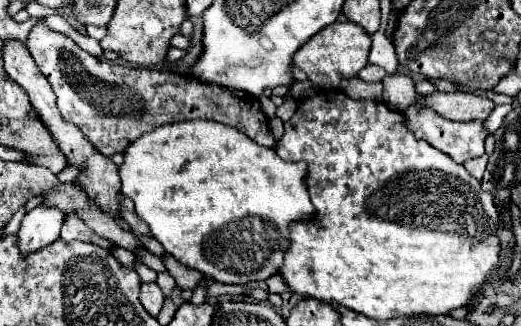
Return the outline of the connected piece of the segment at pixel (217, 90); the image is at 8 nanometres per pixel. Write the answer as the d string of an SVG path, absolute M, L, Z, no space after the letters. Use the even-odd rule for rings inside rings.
M44 21L36 23L30 31L28 49L42 75L46 75L46 79L50 81L56 95L56 107L64 121L74 123L84 133L84 137L106 157L124 153L130 143L134 143L140 135L156 129L158 125L188 119L218 121L240 129L260 145L276 145L268 127L268 119L260 109L260 101L244 91L200 83L190 75L156 69L136 69L92 57L70 37L46 27ZM134 93L142 101L138 115L134 115Z

